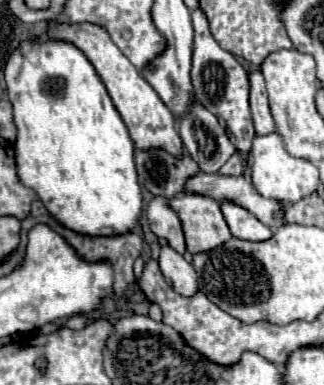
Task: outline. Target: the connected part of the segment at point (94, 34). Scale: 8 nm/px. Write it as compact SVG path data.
M53 24L53 28L47 34L49 34L49 38L73 42L77 48L83 50L83 54L89 58L89 62L95 66L97 74L105 82L107 92L113 98L113 104L119 110L123 122L127 124L137 150L161 148L161 150L173 154L175 158L181 158L185 148L183 148L183 142L181 142L181 136L179 136L171 110L161 102L159 94L153 90L153 86L149 86L149 82L139 74L139 70L113 44L107 30L103 30L97 24L73 24L73 26L71 24Z

